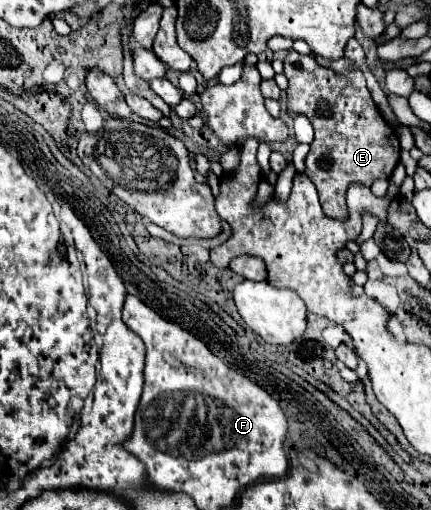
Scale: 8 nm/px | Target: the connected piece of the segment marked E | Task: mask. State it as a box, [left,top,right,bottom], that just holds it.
[285,50,399,220]

